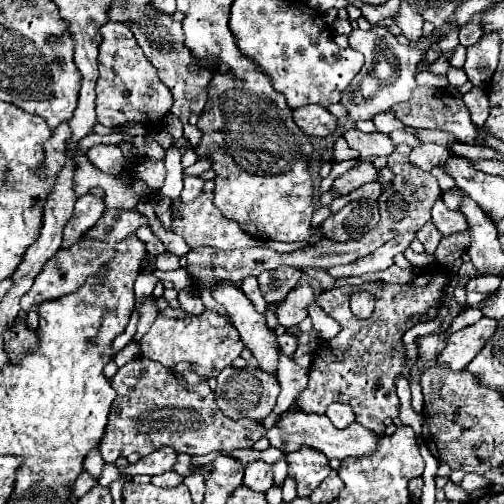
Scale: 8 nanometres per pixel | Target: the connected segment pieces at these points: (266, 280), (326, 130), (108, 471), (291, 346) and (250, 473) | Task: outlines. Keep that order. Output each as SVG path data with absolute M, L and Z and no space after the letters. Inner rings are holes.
M281 265L277 269L271 269L271 271L261 273L261 277L257 277L257 281L259 281L259 289L261 289L265 301L267 303L279 303L279 301L285 299L285 295L293 287L297 287L301 275L303 273L299 269Z
M305 105L293 111L295 123L307 133L307 135L319 135L319 137L327 137L335 131L337 127L337 117L329 113L329 109L321 107L321 105Z
M107 463L105 465L105 469L103 469L103 473L101 473L101 477L99 477L99 483L103 485L103 487L109 487L113 481L117 481L119 477L123 477L123 473L119 471L119 467L115 465L115 463Z
M281 333L279 335L279 345L281 345L281 351L287 355L287 357L291 357L293 355L293 351L297 349L297 337L295 335L291 335L291 333Z
M253 461L245 467L243 483L253 491L267 491L273 485L273 465L265 461Z

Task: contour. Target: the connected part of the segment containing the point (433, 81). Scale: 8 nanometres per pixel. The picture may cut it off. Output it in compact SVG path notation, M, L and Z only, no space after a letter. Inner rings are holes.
M422 71L417 74L416 82L419 86L427 86L431 88L446 88L449 85L447 77L428 73L428 71Z

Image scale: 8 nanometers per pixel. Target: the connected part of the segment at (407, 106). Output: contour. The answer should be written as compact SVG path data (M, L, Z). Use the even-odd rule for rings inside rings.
M417 87L413 91L413 97L409 101L405 101L405 103L395 105L393 111L397 113L397 117L399 117L399 121L403 125L421 127L421 129L447 131L447 133L453 133L457 137L457 141L467 143L467 145L475 145L477 129L475 129L475 123L471 121L469 109L463 105L463 101L457 101L455 97L451 97L445 89L425 89L425 87Z

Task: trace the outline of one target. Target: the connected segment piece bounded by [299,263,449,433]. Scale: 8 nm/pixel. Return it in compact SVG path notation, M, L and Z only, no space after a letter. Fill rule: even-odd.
M433 263L429 267L425 267L421 271L419 277L415 277L411 283L405 283L405 285L379 285L379 283L363 283L363 285L347 285L343 283L341 287L333 287L331 291L323 291L315 303L329 315L333 317L339 325L341 325L341 331L337 337L333 337L331 341L325 341L313 355L313 363L309 367L309 385L301 391L299 395L299 403L301 403L301 409L305 413L317 413L317 415L323 415L327 405L339 401L339 403L347 403L353 407L353 411L356 415L357 423L361 423L363 427L375 431L375 433L383 433L385 431L385 419L387 417L397 417L399 415L399 397L395 393L395 377L399 373L403 373L405 377L409 377L409 369L415 361L405 361L405 347L403 347L403 333L407 329L411 329L411 325L419 323L419 321L427 321L423 319L427 307L431 305L443 305L445 303L445 285L449 283L447 275L443 273L443 267ZM359 291L367 291L375 297L375 311L369 319L359 319L351 313L349 309L349 301L351 301L351 295L353 293L359 293Z

